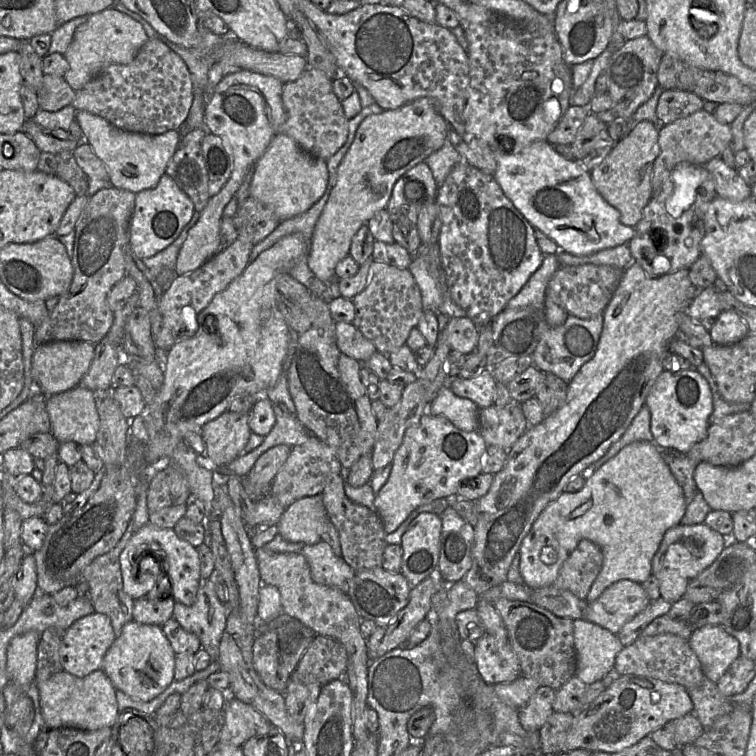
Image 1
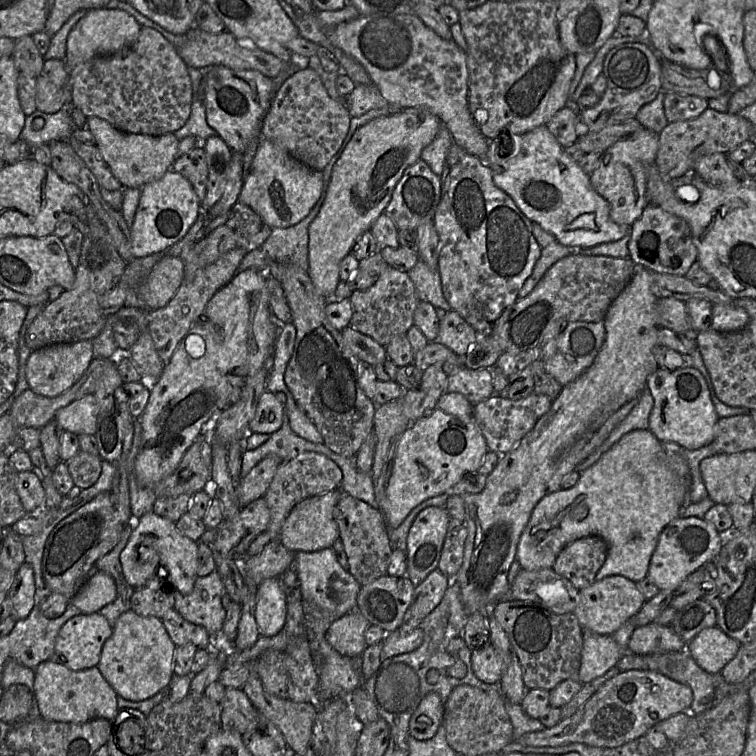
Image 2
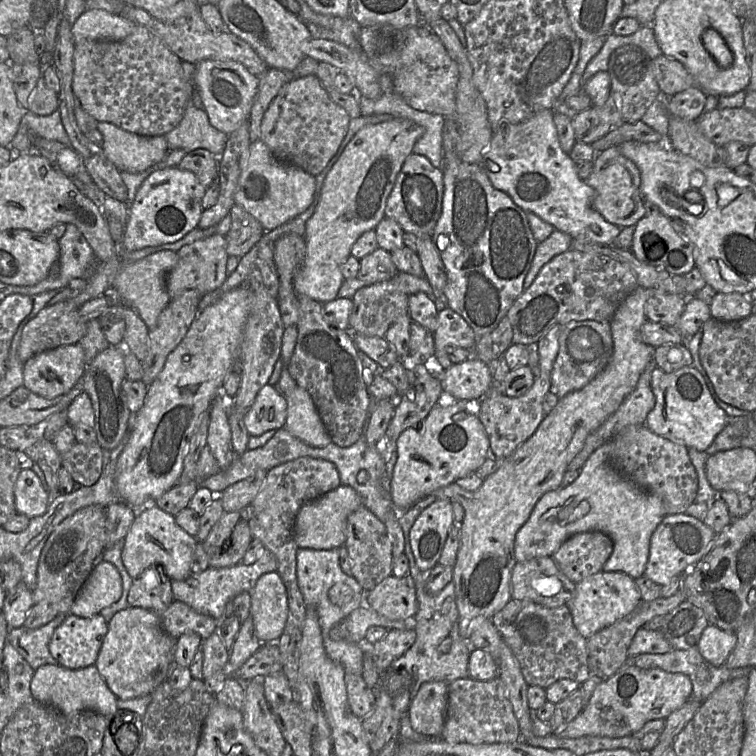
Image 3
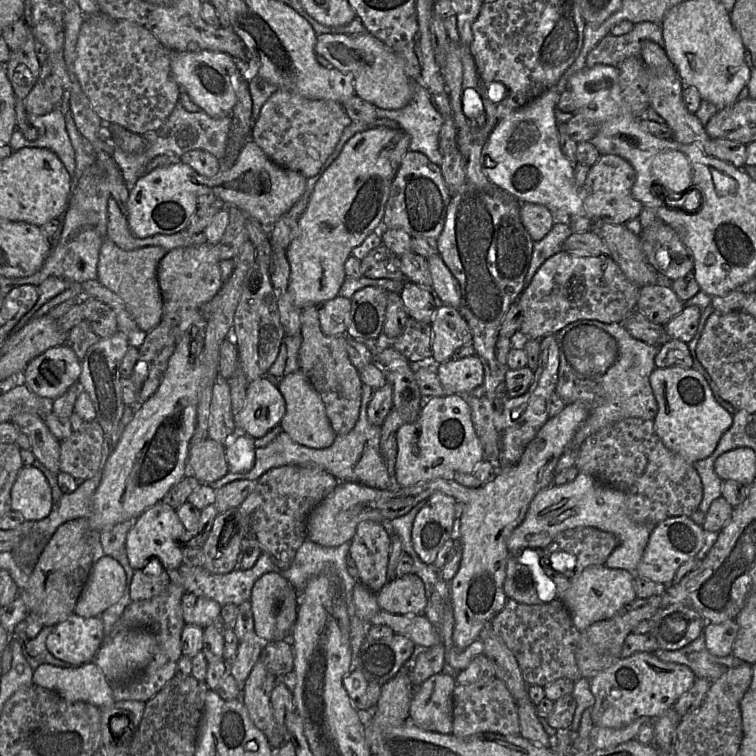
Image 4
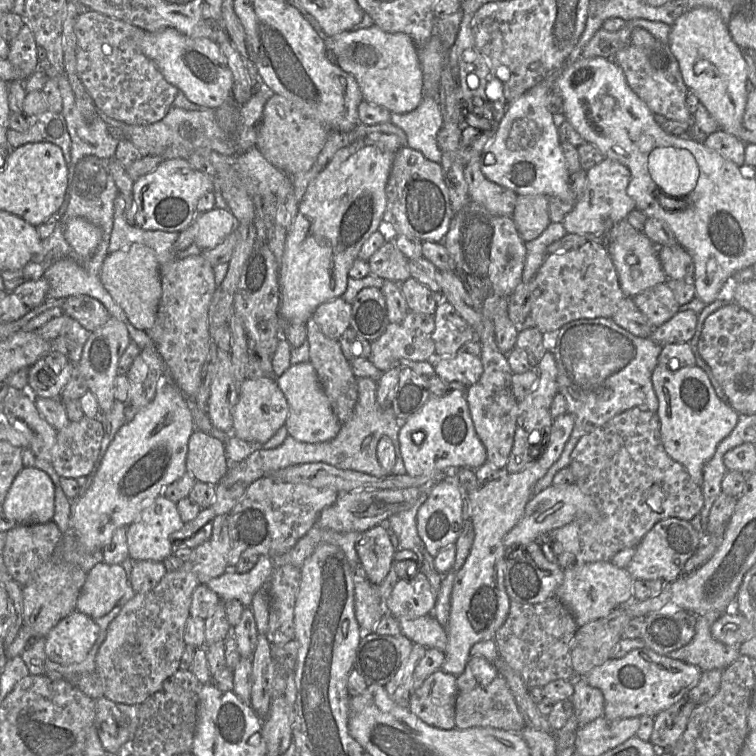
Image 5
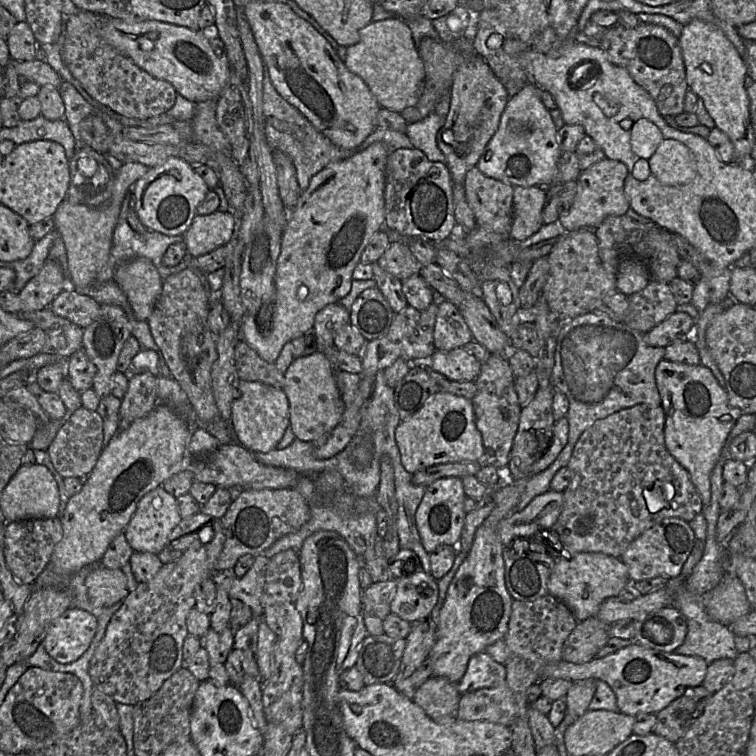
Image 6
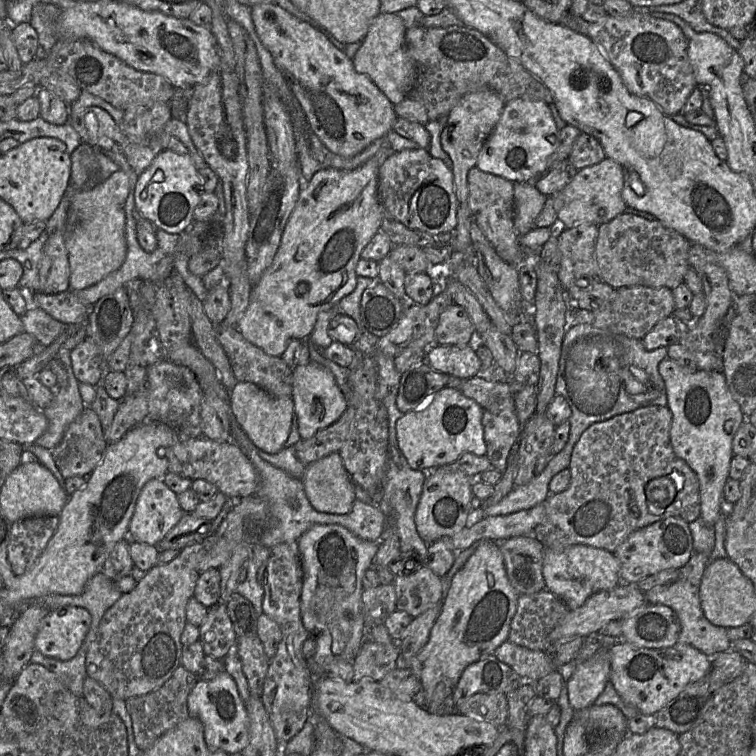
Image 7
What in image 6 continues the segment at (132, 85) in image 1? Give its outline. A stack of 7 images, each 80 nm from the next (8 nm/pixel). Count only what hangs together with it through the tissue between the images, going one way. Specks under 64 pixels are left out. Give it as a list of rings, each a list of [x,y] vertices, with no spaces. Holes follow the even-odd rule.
[[[80,11],[78,14],[70,16],[67,19],[67,22],[65,22],[65,36],[64,36],[64,41],[63,41],[62,51],[61,51],[61,57],[62,57],[63,62],[68,67],[72,76],[80,82],[82,87],[86,90],[86,92],[95,101],[110,108],[112,111],[114,111],[117,114],[120,114],[120,115],[123,115],[123,116],[129,117],[129,118],[149,119],[149,118],[152,118],[152,117],[155,117],[155,116],[158,116],[158,115],[168,112],[168,110],[175,103],[176,93],[177,93],[175,88],[169,82],[160,80],[160,79],[157,79],[157,78],[151,76],[149,73],[147,73],[146,71],[139,68],[132,61],[131,58],[129,58],[127,55],[125,55],[124,53],[122,53],[121,51],[112,47],[109,43],[107,43],[106,40],[104,38],[102,38],[101,35],[97,31],[96,20],[97,20],[98,16],[108,16],[108,15],[95,14],[90,11]]]

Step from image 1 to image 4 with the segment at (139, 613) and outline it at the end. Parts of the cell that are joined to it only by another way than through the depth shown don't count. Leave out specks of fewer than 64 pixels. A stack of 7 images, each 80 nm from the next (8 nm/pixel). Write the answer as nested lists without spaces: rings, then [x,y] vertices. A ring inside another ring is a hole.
[[[150,559],[140,570],[134,570],[130,584],[131,601],[150,599],[165,591],[170,583],[168,573],[158,559]]]

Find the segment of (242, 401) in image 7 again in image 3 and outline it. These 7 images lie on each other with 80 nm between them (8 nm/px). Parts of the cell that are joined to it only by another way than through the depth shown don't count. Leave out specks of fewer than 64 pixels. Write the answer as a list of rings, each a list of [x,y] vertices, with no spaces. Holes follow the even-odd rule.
[[[267,383],[259,390],[243,422],[250,436],[260,436],[269,430],[284,427],[286,415],[287,402],[284,395]]]

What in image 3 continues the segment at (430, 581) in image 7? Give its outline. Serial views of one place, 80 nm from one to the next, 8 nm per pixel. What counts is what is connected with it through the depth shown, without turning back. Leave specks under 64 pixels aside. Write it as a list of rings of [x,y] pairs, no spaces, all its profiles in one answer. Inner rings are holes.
[[[389,575],[375,588],[365,591],[363,604],[391,620],[404,620],[415,616],[418,610],[413,578]]]

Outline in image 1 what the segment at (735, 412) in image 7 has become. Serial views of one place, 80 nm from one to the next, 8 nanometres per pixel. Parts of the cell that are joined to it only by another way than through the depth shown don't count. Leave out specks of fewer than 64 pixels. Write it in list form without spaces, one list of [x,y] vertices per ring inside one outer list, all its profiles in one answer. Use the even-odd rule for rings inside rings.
[[[696,369],[676,373],[663,370],[649,391],[645,405],[650,411],[650,431],[657,445],[687,453],[707,436],[712,395],[707,381]]]

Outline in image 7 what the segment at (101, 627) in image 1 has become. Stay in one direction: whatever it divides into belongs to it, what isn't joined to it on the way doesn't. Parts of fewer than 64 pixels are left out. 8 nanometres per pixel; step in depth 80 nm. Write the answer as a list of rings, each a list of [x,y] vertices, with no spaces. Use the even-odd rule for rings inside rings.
[[[63,606],[50,610],[35,637],[35,650],[67,661],[80,649],[91,625],[90,613],[81,607]]]

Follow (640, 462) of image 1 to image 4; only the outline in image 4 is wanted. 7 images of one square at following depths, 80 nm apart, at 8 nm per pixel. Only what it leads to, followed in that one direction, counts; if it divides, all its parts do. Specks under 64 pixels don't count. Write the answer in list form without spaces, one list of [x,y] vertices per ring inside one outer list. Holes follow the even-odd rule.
[[[579,472],[573,481],[564,485],[551,484],[534,496],[524,520],[513,530],[507,546],[509,552],[519,552],[526,548],[543,549],[562,531],[578,527],[594,527],[614,534],[619,540],[618,546],[604,565],[635,574],[655,526],[633,522],[626,513],[623,492],[597,482],[586,473]]]

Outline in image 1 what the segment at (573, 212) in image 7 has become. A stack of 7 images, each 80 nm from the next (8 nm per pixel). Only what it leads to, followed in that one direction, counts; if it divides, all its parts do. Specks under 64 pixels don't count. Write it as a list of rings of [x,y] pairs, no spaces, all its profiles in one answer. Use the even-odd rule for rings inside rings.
[[[651,121],[635,123],[608,155],[590,171],[591,180],[600,195],[620,213],[622,224],[635,228],[643,209],[653,196],[652,173],[659,154],[659,126]]]

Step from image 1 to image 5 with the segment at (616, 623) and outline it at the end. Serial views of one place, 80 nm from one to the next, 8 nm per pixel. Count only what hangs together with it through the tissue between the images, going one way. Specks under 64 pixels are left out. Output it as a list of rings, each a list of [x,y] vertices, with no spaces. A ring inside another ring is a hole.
[[[610,561],[570,566],[563,570],[563,575],[563,582],[555,595],[570,610],[578,627],[607,616],[633,599],[632,586],[635,579],[626,568],[619,568]]]

